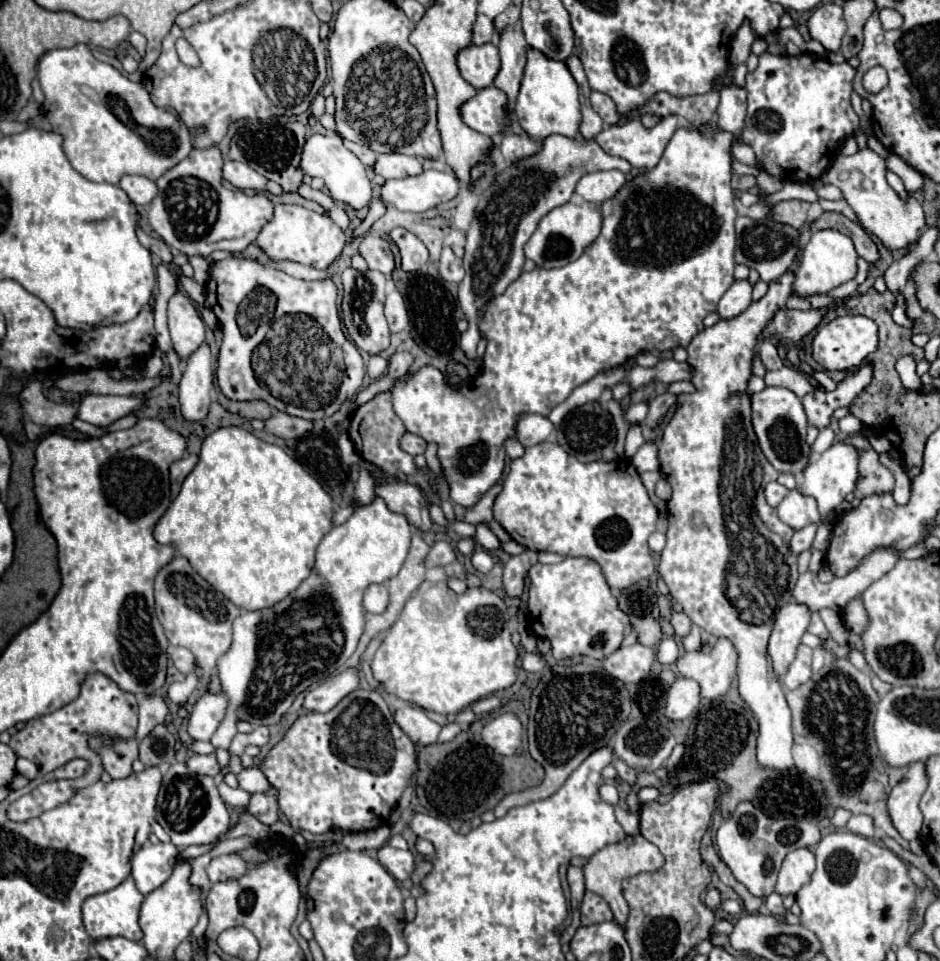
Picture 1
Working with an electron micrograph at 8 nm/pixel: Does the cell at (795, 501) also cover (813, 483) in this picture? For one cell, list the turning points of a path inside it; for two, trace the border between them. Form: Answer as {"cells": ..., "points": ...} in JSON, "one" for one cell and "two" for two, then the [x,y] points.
{"cells":"two","points":[[798,486],[800,493],[812,496],[814,497],[814,499],[816,499],[817,506],[819,512],[821,513],[821,518],[823,520]]}

